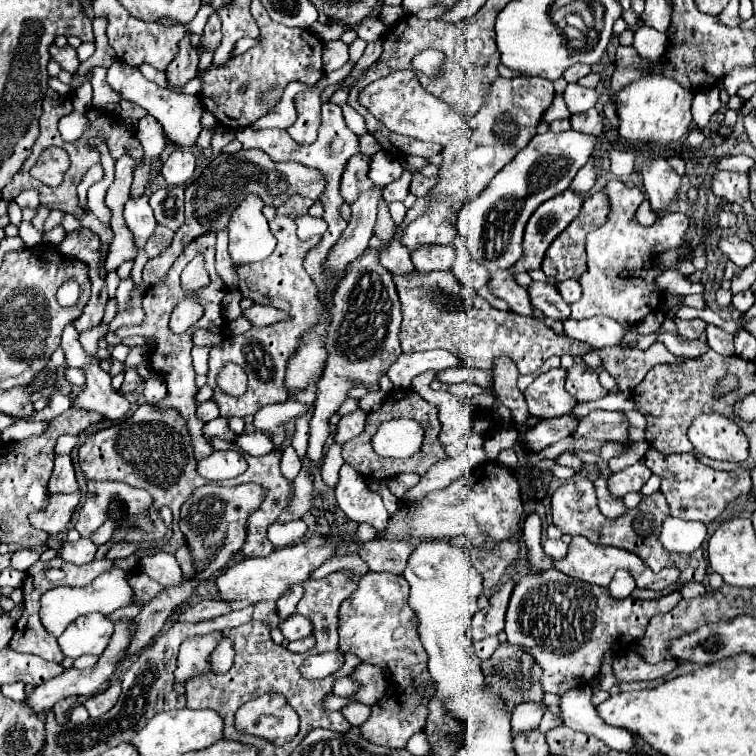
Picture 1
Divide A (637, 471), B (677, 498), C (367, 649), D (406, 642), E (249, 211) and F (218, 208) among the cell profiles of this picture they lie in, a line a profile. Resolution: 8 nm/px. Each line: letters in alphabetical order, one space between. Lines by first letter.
A
B
C D
E
F

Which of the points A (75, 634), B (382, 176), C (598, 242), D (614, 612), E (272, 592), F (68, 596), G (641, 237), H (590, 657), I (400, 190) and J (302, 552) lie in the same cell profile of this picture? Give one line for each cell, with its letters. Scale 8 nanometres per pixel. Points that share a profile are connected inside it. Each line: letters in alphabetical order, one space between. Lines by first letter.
A
B
C G
D H
E J
F
I

